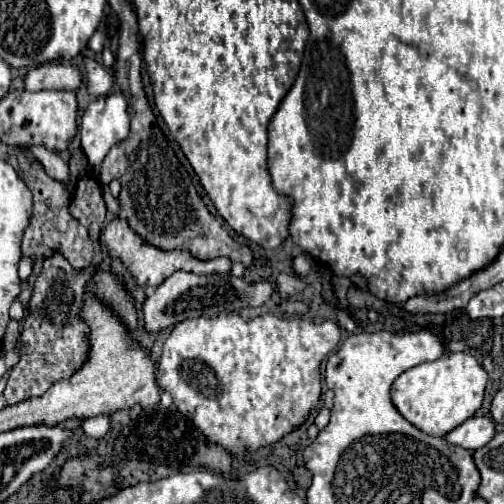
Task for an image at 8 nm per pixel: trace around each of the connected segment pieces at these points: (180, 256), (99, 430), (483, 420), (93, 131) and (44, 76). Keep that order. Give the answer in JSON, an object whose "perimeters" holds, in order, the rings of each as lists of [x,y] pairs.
{"perimeters":[[[[112,219],[102,233],[102,241],[108,247],[110,257],[120,259],[126,269],[132,273],[134,281],[140,287],[158,287],[166,277],[170,277],[174,271],[190,271],[196,275],[212,275],[212,273],[228,273],[230,271],[230,259],[212,259],[208,263],[192,259],[192,255],[188,255],[188,251],[160,251],[156,247],[148,247],[148,243],[144,243],[138,235],[132,235],[132,229],[128,227],[126,219]]],[[[110,415],[84,419],[81,421],[80,427],[82,427],[82,431],[90,437],[104,437],[106,431],[108,431],[108,427],[110,427]]],[[[470,417],[466,423],[450,431],[444,439],[450,445],[464,447],[468,451],[476,451],[484,447],[496,435],[496,423],[490,417]]],[[[108,93],[94,99],[80,123],[82,149],[90,165],[100,165],[112,145],[126,139],[130,127],[128,103],[122,93]]],[[[44,63],[36,69],[30,69],[24,77],[24,89],[42,91],[42,89],[64,89],[76,91],[82,83],[82,75],[74,65],[62,63]]]]}

